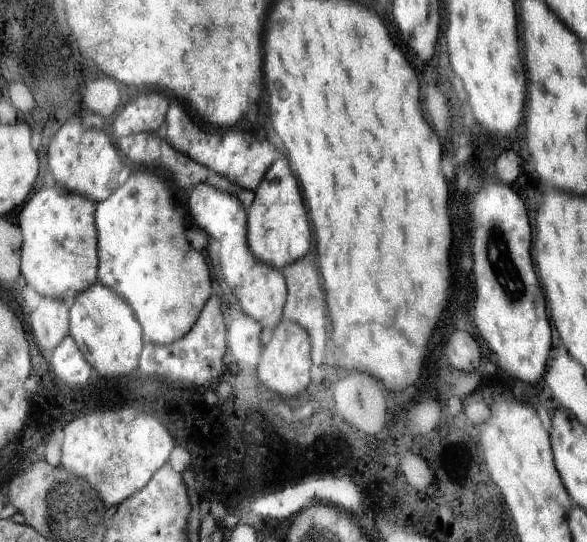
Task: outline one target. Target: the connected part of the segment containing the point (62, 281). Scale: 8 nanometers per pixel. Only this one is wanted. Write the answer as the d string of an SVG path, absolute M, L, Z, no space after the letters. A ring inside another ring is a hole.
M61 186L41 188L33 194L33 202L25 206L19 214L19 226L23 234L23 248L21 248L21 274L29 286L33 286L39 294L45 297L63 301L70 307L76 298L85 290L95 285L97 280L97 230L93 222L95 202L71 194Z

